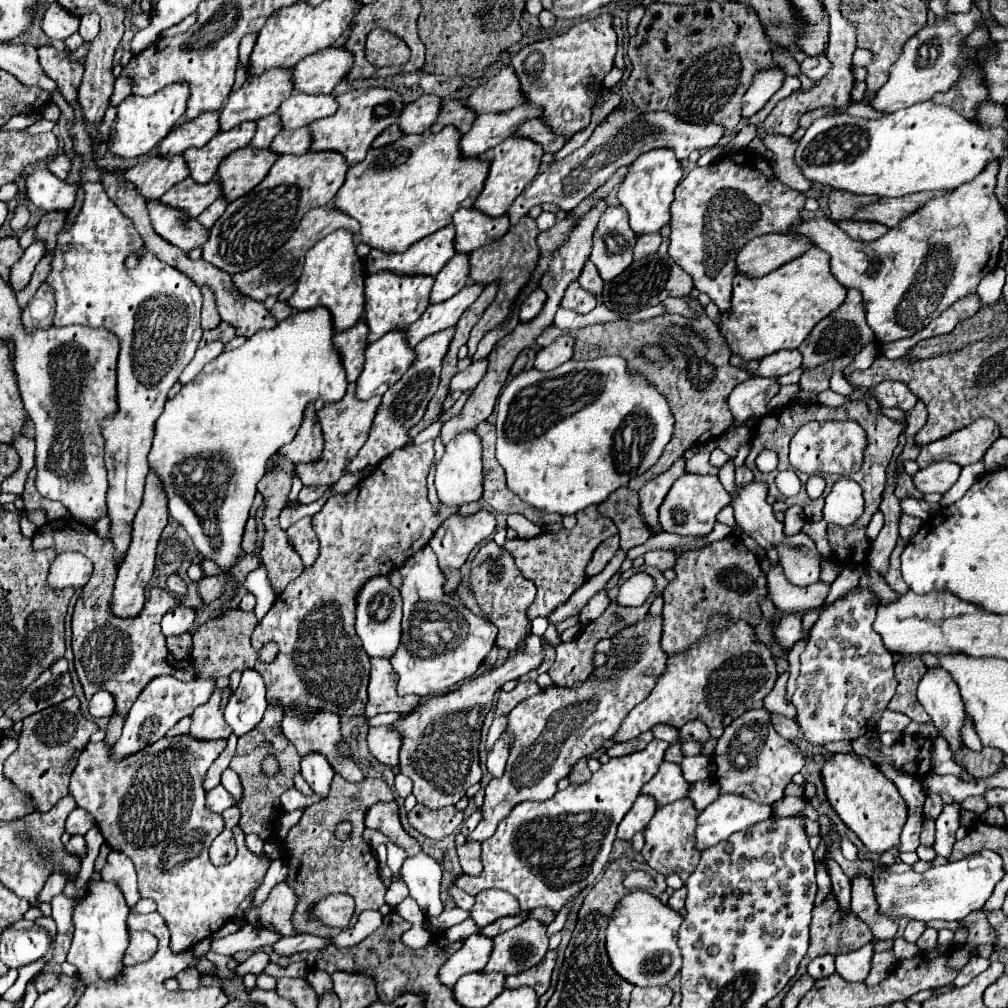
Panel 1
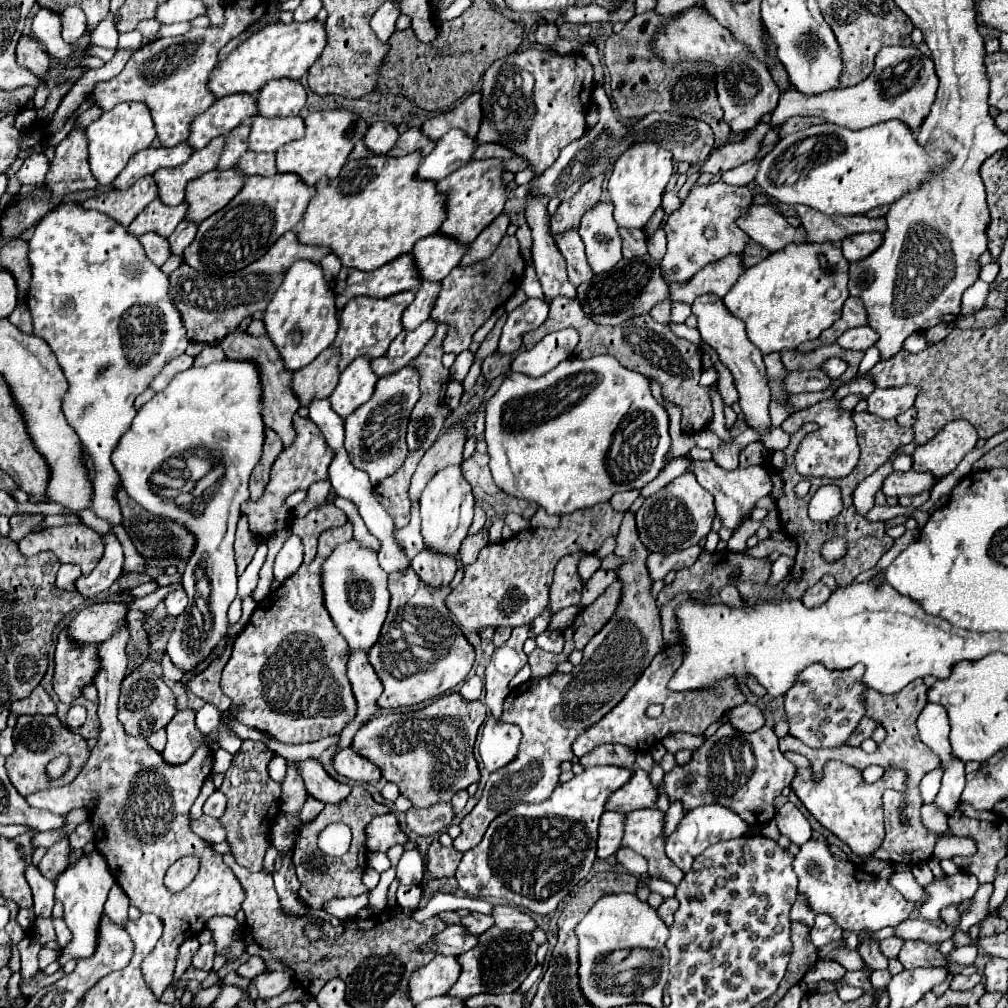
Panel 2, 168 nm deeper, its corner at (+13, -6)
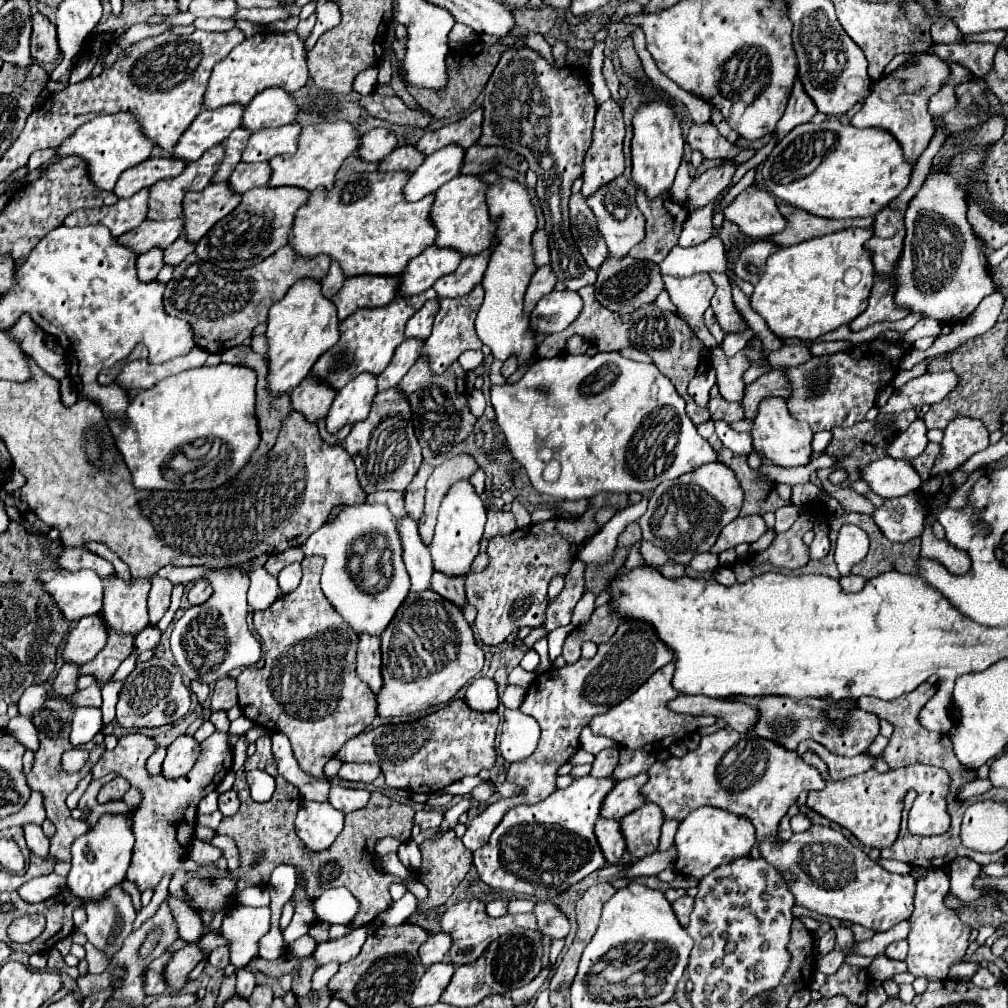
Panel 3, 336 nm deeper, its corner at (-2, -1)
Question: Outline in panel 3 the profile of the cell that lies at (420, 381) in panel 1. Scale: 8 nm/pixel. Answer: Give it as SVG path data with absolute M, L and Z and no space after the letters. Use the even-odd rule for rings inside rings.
M397 388L379 392L373 398L367 420L357 422L341 446L353 458L357 466L357 478L365 494L371 494L377 490L405 492L411 478L421 466L421 446L413 432L411 408L407 404L407 398Z

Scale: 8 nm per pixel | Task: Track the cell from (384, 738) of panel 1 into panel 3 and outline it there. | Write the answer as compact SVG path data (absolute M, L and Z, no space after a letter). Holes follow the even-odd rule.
M343 764L343 766L339 768L337 778L341 778L341 780L351 780L351 782L371 784L379 774L381 774L381 770L379 770L379 766L375 766L375 764Z

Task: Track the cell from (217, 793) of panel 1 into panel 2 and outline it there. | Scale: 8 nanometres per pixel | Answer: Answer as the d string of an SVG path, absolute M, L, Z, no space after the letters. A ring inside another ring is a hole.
M214 791L204 803L204 813L212 817L222 817L224 811L226 811L226 797L222 791Z

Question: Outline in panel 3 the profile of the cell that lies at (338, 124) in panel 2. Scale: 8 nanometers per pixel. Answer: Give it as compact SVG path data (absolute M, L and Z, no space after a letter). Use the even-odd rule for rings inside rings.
M323 122L319 126L307 126L301 130L297 138L297 152L275 156L269 160L271 166L271 178L267 186L279 188L279 186L297 186L303 190L313 192L315 188L331 188L335 182L335 172L343 164L343 160L353 154L359 146L359 136L355 128L349 122Z

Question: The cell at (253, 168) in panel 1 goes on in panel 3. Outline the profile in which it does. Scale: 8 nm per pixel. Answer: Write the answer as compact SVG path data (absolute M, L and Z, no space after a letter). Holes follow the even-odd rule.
M225 182L209 184L201 192L187 192L183 198L183 220L185 228L183 234L187 242L195 244L205 236L205 232L217 224L223 216L237 208L241 202Z

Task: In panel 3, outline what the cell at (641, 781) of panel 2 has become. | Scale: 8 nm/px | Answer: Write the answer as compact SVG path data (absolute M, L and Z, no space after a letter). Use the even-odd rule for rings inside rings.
M639 774L633 778L627 778L623 782L615 784L615 790L611 790L611 794L607 794L607 798L603 800L603 810L601 810L601 818L611 818L611 820L619 820L625 814L637 810L639 806L645 804L645 798L641 796L641 786L647 782L647 774Z

